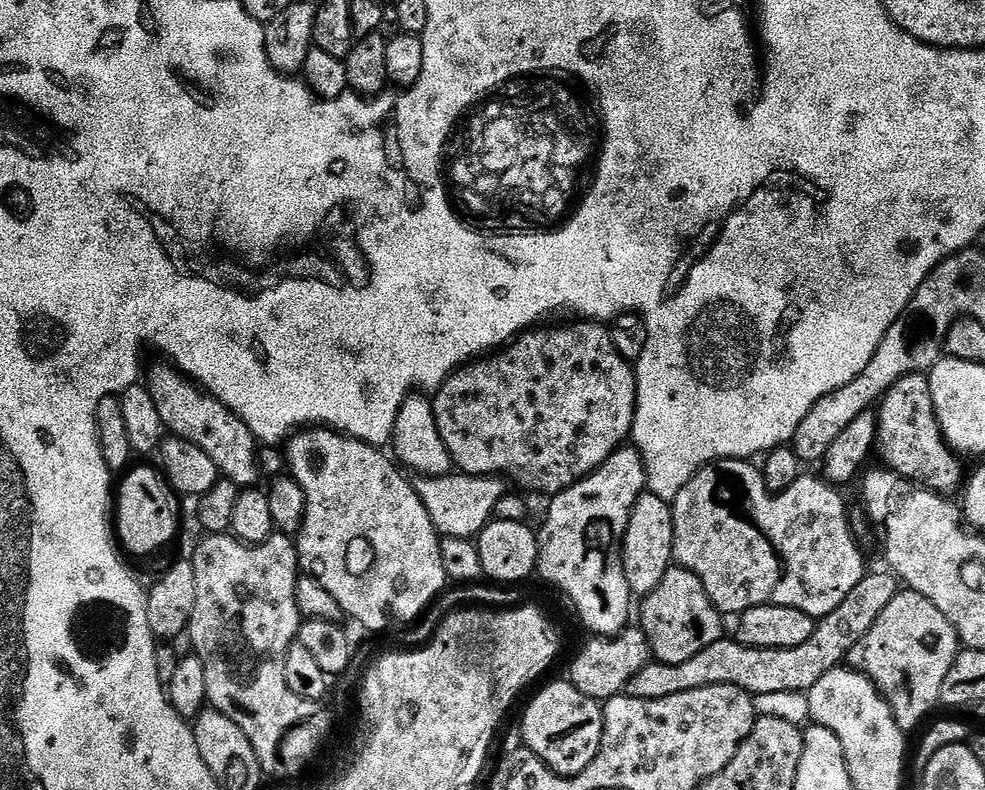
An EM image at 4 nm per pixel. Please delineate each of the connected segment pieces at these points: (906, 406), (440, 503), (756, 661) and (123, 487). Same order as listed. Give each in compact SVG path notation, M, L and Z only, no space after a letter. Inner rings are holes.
M924 374L904 376L884 393L876 412L875 455L891 472L939 494L952 494L965 483L966 472L960 469L957 453L948 447L940 432L934 402L930 398L928 377Z
M449 474L447 476L421 476L415 481L414 487L422 506L426 506L426 514L430 514L430 522L441 537L453 536L471 540L479 537L480 531L495 517L498 498L506 494L505 481L494 476L466 476Z
M869 571L846 594L842 606L838 606L829 616L823 617L816 624L816 632L802 646L793 648L753 648L751 644L740 644L735 638L721 638L706 650L694 654L690 662L681 664L661 664L650 662L634 678L630 678L626 689L627 695L643 700L670 698L686 690L698 690L702 686L729 684L738 686L752 696L778 694L779 692L803 692L822 678L830 670L841 667L847 661L848 651L859 642L874 626L878 614L890 606L898 591L898 581L891 571Z
M155 467L134 468L123 477L125 480L121 484L119 481L114 496L114 532L122 548L124 543L126 551L136 556L148 556L166 547L175 538L177 501L172 489L168 487L168 481Z

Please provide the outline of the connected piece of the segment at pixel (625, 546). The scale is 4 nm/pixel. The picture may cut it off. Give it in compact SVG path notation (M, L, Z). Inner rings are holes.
M645 491L636 500L635 506L628 513L628 525L622 541L622 559L624 573L630 590L637 597L649 596L662 582L662 578L673 567L672 543L674 542L674 526L672 525L672 509L669 501L658 498L653 492Z

